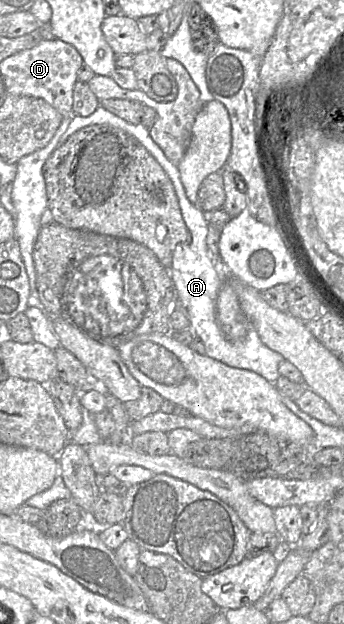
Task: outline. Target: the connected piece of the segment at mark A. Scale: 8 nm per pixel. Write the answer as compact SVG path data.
M99 106L94 113L89 116L64 116L61 124L56 130L55 138L59 138L54 151L59 145L63 144L70 135L77 130L95 124L107 124L119 128L126 133L134 136L149 151L164 169L173 183L183 220L191 234L189 245L177 247L174 251L172 264L169 273L176 291L176 299L185 308L190 321L190 327L195 331L197 337L205 346L205 355L218 360L230 367L246 369L257 373L271 383L275 383L280 376L278 372L279 364L285 360L282 355L268 348L260 339L254 328L249 329L243 339L231 341L225 337L216 320L216 301L219 290L225 281L221 267L217 264L214 257L209 253L206 246L206 236L208 232L208 222L205 213L191 203L186 196L185 188L182 184L177 164L168 160L150 135L150 129L143 125L131 124L124 119L116 116L107 109Z

